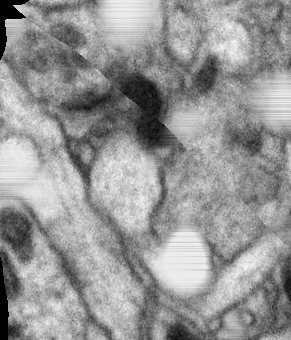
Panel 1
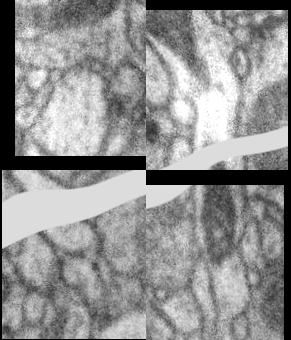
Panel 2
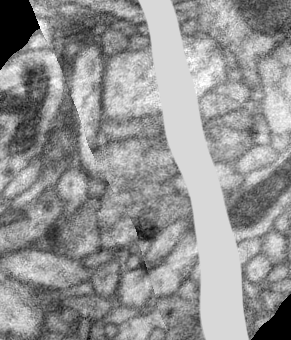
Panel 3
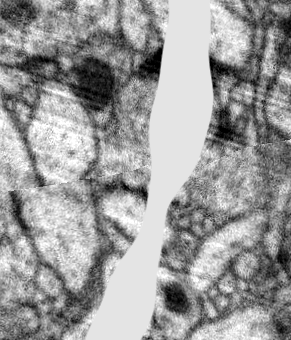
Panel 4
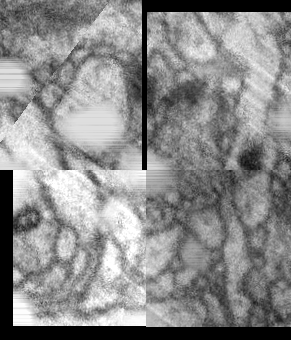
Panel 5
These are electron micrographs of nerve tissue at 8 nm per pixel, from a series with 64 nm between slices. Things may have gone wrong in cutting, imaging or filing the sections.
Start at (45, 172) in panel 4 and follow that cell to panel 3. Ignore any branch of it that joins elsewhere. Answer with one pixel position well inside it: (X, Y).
(139, 83)

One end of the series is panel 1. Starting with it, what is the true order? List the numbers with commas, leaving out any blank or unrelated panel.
1, 4, 5, 2, 3

